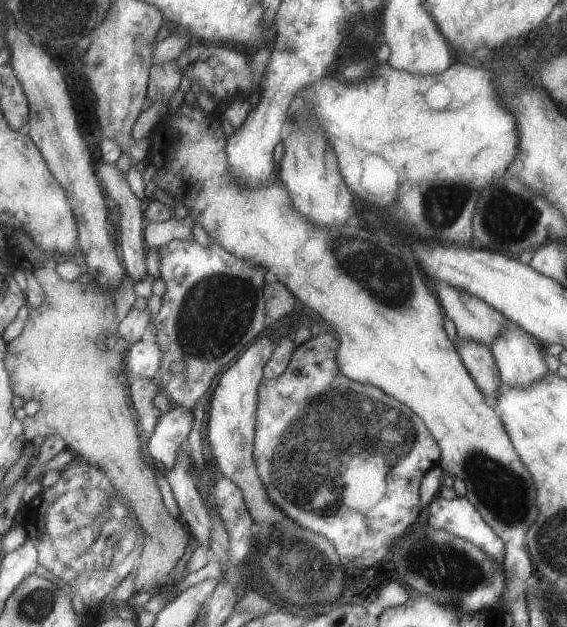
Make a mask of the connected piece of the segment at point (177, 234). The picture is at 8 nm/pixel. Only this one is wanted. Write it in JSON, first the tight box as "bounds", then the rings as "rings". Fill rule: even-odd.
{"bounds":[145,217,196,249],"rings":[[[174,217],[165,223],[148,222],[145,232],[149,247],[161,249],[176,239],[184,241],[194,241],[196,234],[192,222],[186,220],[176,220]]]}

